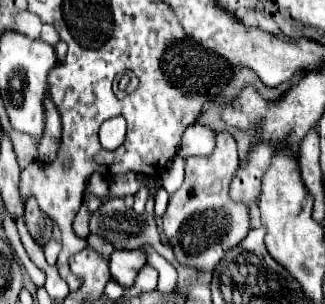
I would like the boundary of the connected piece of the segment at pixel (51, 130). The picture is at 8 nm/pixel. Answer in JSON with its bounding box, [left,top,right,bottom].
[38,98,60,160]

